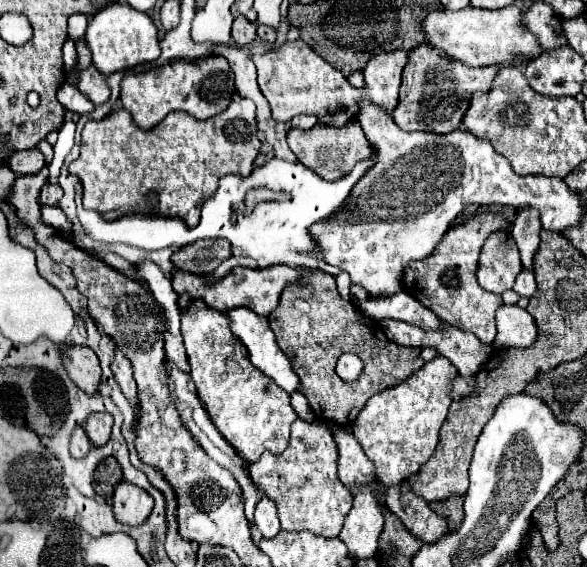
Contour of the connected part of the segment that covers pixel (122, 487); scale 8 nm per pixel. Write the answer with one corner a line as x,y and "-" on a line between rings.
127,482
115,486
115,494
111,502
113,502
115,518
121,524
129,524
129,526
143,524
153,512
153,498
145,494
145,490

